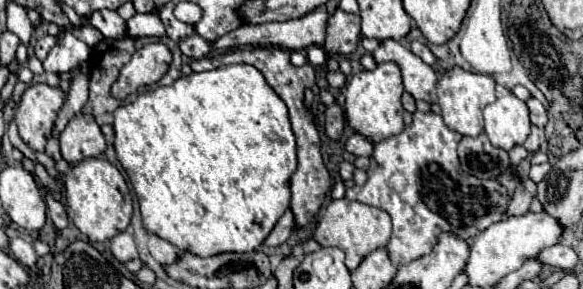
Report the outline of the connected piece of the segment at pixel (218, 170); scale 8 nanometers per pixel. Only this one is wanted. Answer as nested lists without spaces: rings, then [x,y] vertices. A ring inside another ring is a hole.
[[[231,64],[231,66],[223,66],[223,68],[217,68],[217,70],[209,70],[209,72],[193,72],[189,76],[181,76],[177,82],[173,82],[171,86],[161,86],[161,88],[155,88],[153,92],[145,92],[145,94],[139,94],[139,98],[127,106],[119,106],[115,110],[115,120],[117,120],[117,126],[113,122],[113,128],[115,128],[115,152],[117,152],[117,160],[121,162],[121,166],[125,168],[129,180],[131,180],[131,186],[139,198],[139,208],[141,208],[141,216],[143,216],[143,226],[147,232],[151,234],[157,234],[159,238],[171,242],[173,246],[177,246],[179,250],[189,250],[191,254],[197,254],[197,256],[213,256],[213,254],[223,254],[223,252],[249,252],[249,250],[255,250],[257,246],[263,244],[263,240],[267,238],[267,234],[273,230],[273,226],[277,224],[277,220],[283,216],[283,212],[289,208],[289,200],[291,200],[291,192],[289,192],[289,180],[297,168],[297,154],[295,154],[295,138],[293,138],[293,132],[291,132],[291,122],[289,122],[289,116],[287,116],[287,106],[285,102],[273,92],[273,88],[265,82],[263,74],[255,68],[255,66],[249,66],[249,64]]]

